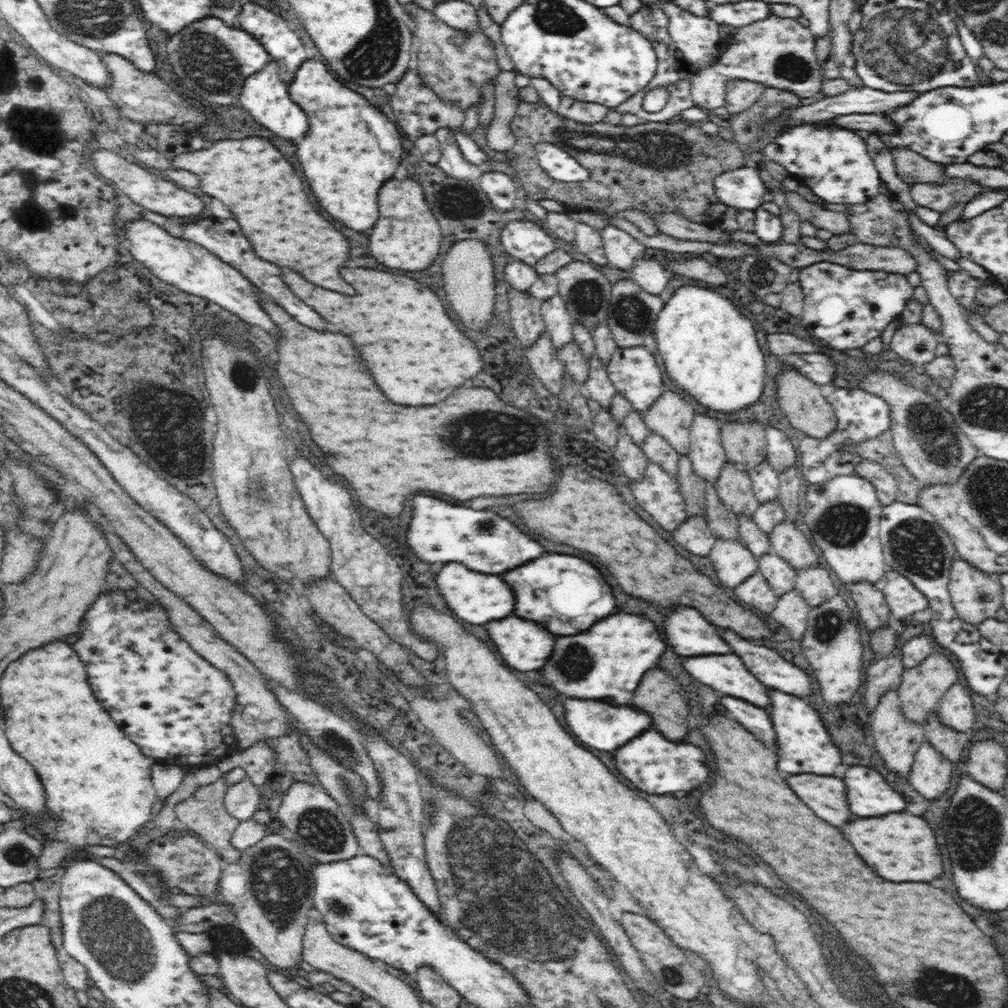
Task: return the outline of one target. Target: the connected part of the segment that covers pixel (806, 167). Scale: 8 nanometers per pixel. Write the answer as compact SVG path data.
M829 121L798 124L782 131L773 136L762 154L766 159L784 166L790 176L804 183L818 200L825 203L854 207L868 204L876 198L882 182L864 139L852 130L829 124Z

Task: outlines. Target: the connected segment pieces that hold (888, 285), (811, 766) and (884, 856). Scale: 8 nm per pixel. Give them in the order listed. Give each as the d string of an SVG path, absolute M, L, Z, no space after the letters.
M818 262L800 269L799 280L803 290L803 314L799 317L802 326L816 340L821 340L834 350L861 349L871 340L881 338L884 328L898 318L906 302L913 298L914 287L907 282L907 277L895 274L883 274L878 271L854 270L833 264Z
M770 690L771 707L766 708L776 733L775 753L778 757L778 770L788 774L834 774L840 764L840 751L832 743L826 727L806 698Z
M898 812L884 814L880 818L856 818L846 822L840 830L846 840L852 842L864 862L874 868L878 876L890 882L928 882L944 872L934 832L928 822L918 816Z

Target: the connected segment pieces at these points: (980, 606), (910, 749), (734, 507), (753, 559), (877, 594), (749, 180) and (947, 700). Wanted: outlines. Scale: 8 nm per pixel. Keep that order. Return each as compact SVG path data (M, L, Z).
M957 557L950 568L948 590L957 615L970 624L980 624L987 618L995 618L996 611L1002 606L1002 585L998 582L999 574L986 574L971 564Z
M897 690L884 692L879 704L870 714L869 723L872 729L871 736L874 737L875 741L875 749L882 757L882 760L885 760L887 768L896 772L896 774L900 774L900 776L906 776L908 778L910 768L912 768L914 762L915 753L920 747L920 744L926 742L926 736L922 723L907 720L900 710L901 706Z
M727 461L715 483L720 500L737 516L750 516L761 505L752 490L752 480L746 468Z
M716 539L708 554L718 580L736 588L759 570L758 559L740 540Z
M854 582L846 584L845 587L850 590L854 606L858 608L858 620L862 620L870 632L888 624L890 611L879 585Z
M743 166L716 175L713 185L719 202L738 210L758 209L768 193L768 186L760 179L759 170L753 167Z
M962 681L944 693L935 710L941 724L958 732L971 729L977 716L974 713L972 698L966 686L962 686Z

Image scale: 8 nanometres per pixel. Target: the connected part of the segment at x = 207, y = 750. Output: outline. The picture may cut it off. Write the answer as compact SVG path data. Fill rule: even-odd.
M106 589L86 610L86 614L82 618L81 628L81 636L74 644L74 650L78 652L82 662L86 664L88 682L90 682L96 698L102 702L102 706L106 708L106 711L110 712L110 716L114 718L114 722L117 722L126 737L131 742L134 742L147 757L151 757L153 761L160 758L164 758L164 760L170 758L170 760L174 760L174 764L182 764L184 767L199 764L209 767L210 765L217 765L226 756L232 756L234 752L240 751L240 745L238 745L233 728L230 727L230 720L232 720L234 708L236 708L236 693L234 693L232 682L228 681L224 672L214 668L202 656L196 654L186 641L181 639L181 636L173 630L163 606L157 602L157 599L153 606L148 605L146 607L139 599L130 601L121 590Z

